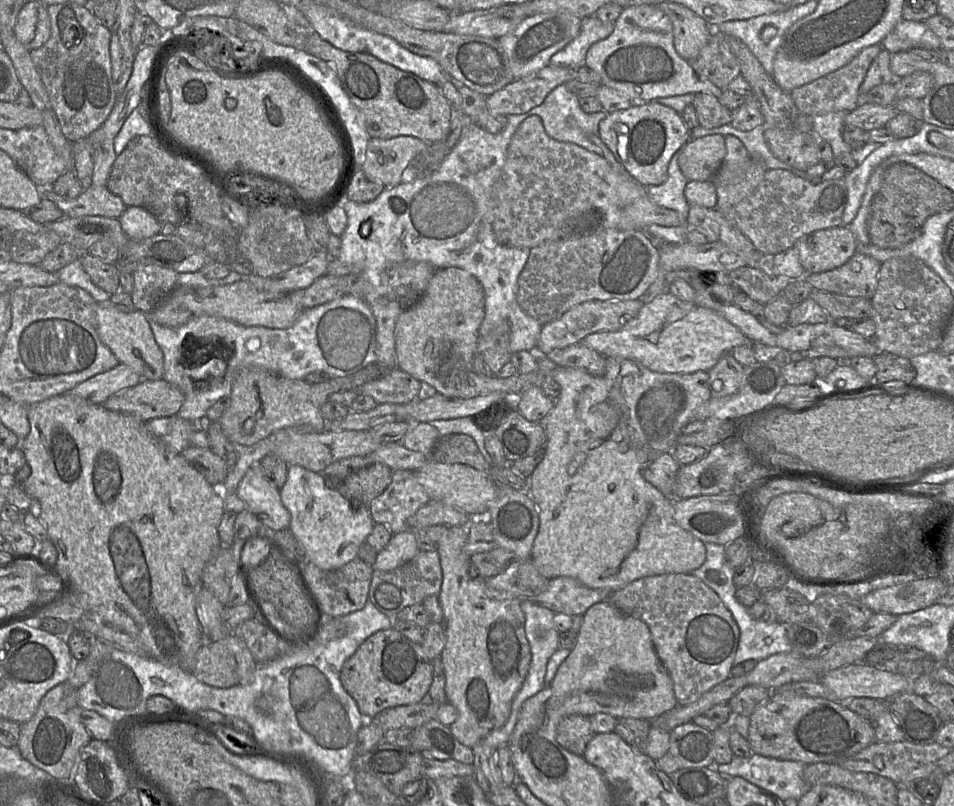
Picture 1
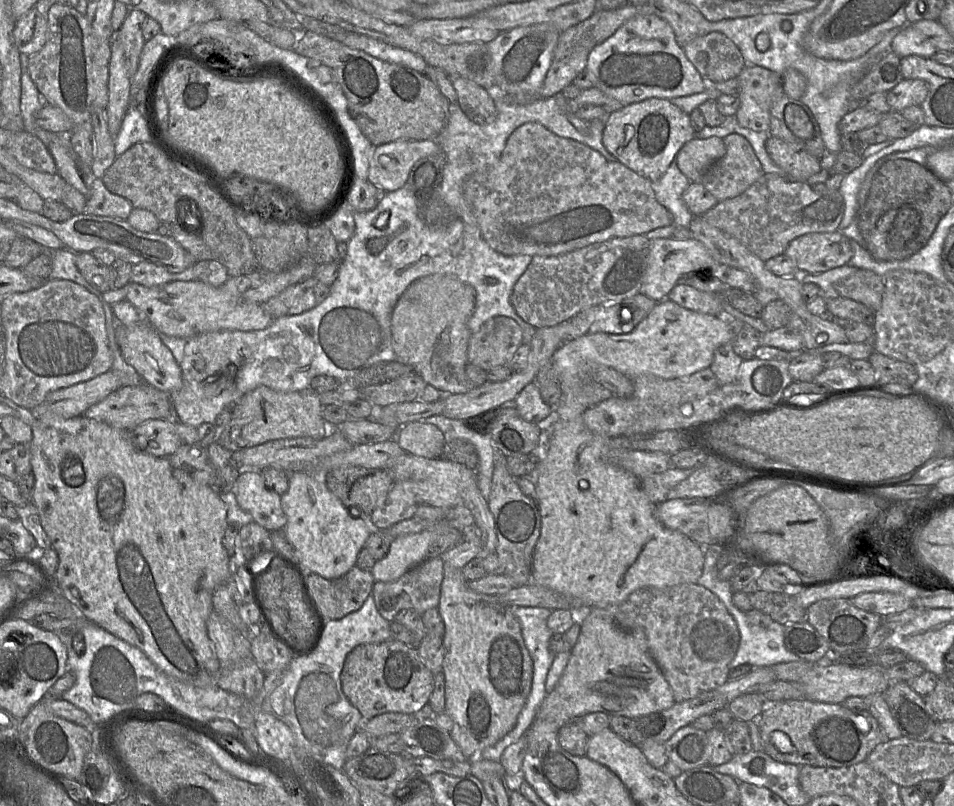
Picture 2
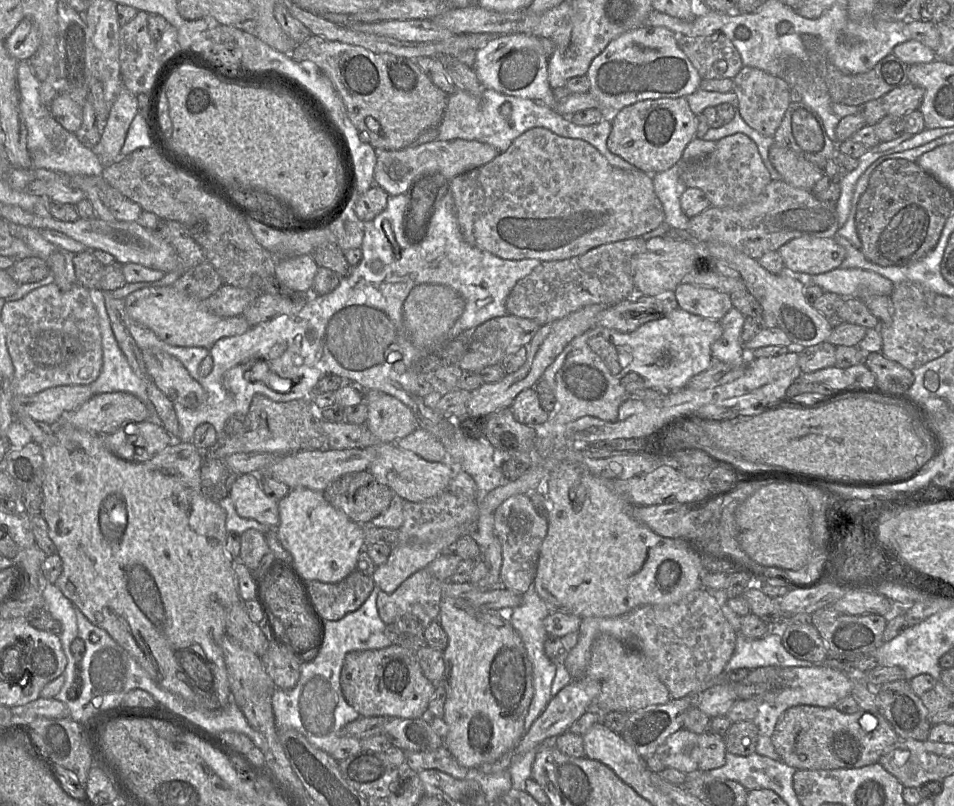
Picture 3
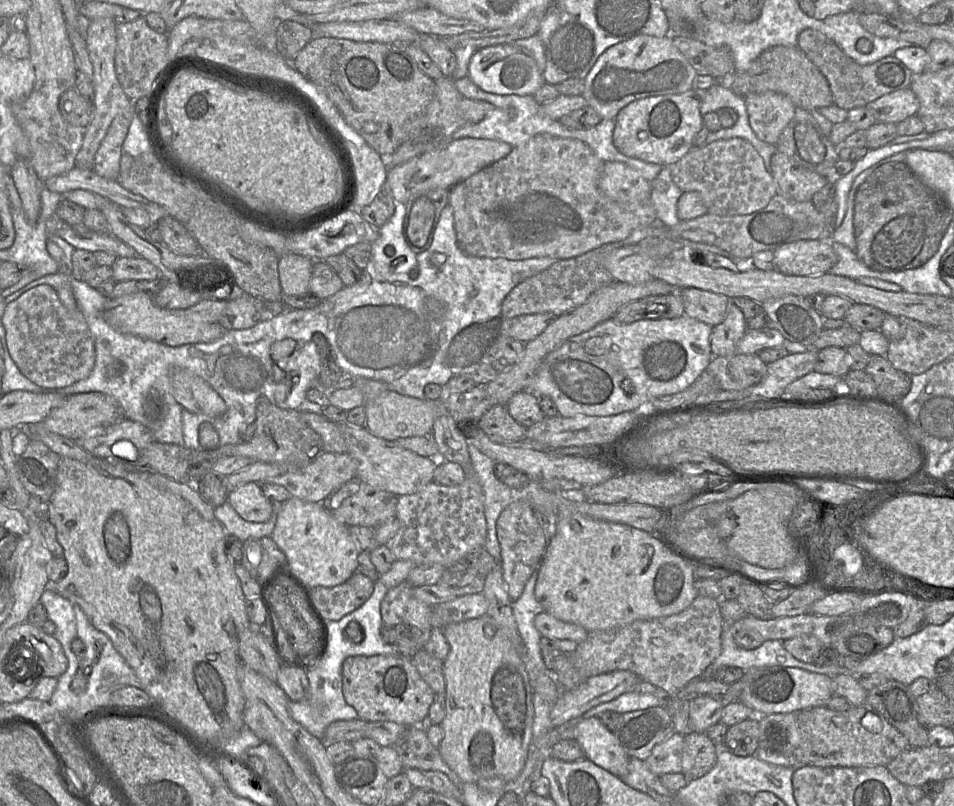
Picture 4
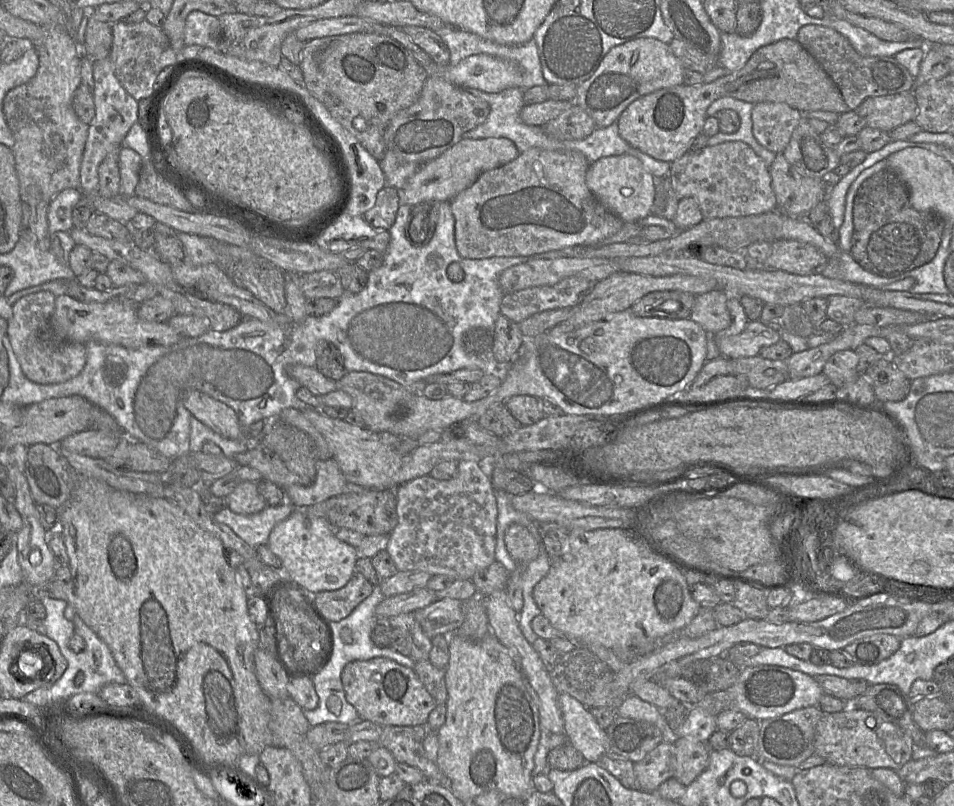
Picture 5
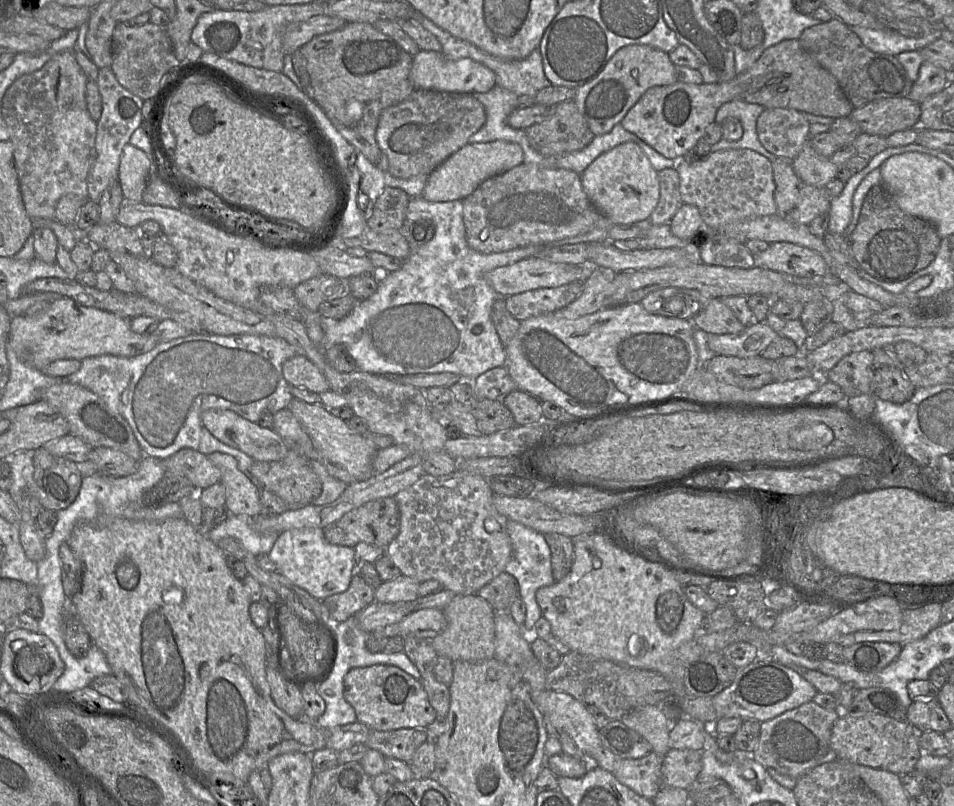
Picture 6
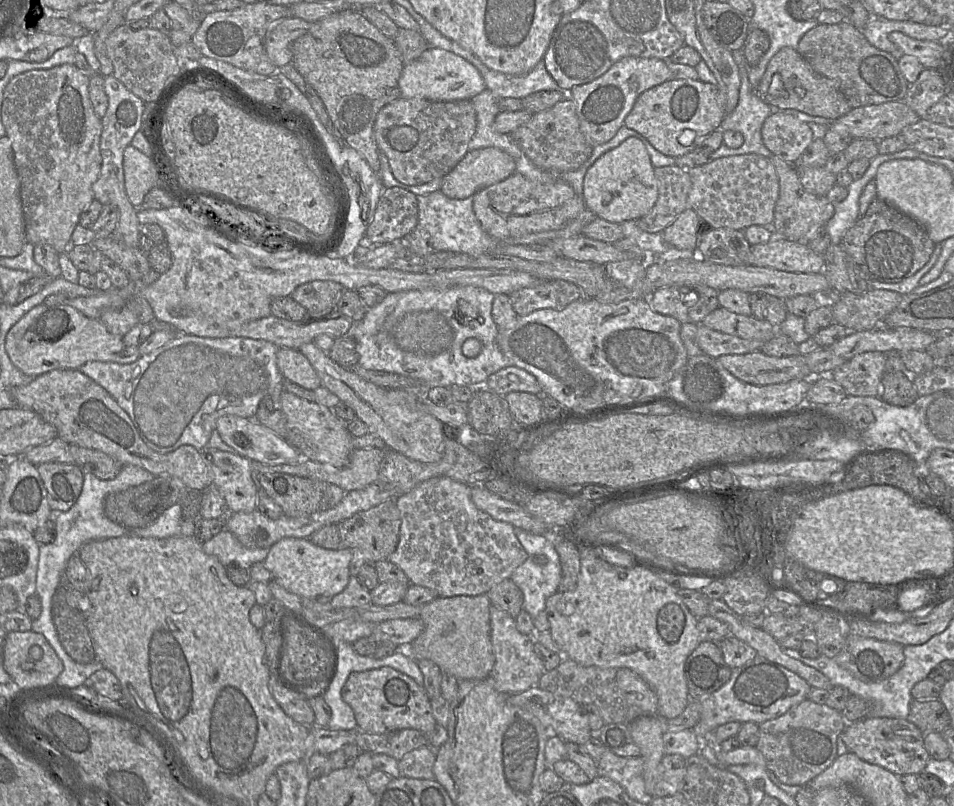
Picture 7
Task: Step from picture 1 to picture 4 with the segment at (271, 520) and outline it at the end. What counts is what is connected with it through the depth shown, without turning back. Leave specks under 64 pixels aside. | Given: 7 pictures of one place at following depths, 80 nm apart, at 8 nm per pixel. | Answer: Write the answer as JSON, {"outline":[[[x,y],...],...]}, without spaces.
{"outline":[[[247,482],[230,490],[228,502],[242,519],[255,523],[268,521],[274,508],[256,482]]]}

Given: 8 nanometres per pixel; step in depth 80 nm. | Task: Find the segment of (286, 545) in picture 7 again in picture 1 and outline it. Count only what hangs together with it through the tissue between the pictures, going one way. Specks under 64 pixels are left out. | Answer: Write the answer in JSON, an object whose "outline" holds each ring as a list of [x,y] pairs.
{"outline":[[[299,465],[288,466],[287,479],[280,489],[280,497],[291,515],[289,528],[302,545],[306,562],[311,562],[322,570],[338,569],[358,557],[359,547],[366,541],[375,524],[369,506],[360,504],[360,508],[353,509],[352,507],[359,504],[350,503],[337,490],[331,488],[322,473],[310,471]]]}

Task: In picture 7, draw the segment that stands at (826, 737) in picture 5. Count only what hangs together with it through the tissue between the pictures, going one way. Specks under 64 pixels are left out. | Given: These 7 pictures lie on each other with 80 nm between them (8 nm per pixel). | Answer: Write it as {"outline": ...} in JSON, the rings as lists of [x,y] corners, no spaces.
{"outline":[[[865,717],[848,723],[841,738],[848,752],[860,759],[878,765],[897,776],[921,774],[931,758],[924,747],[924,734],[907,719]]]}

